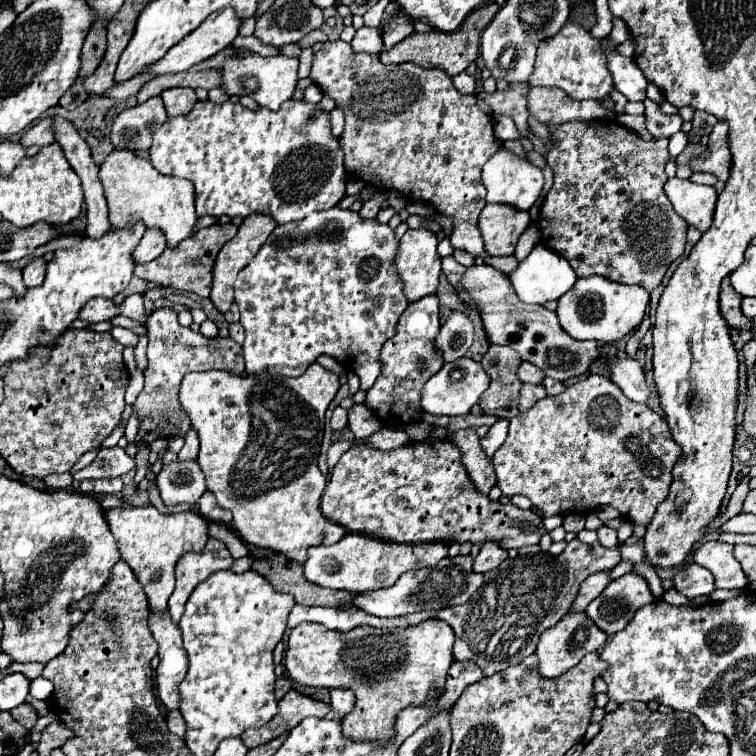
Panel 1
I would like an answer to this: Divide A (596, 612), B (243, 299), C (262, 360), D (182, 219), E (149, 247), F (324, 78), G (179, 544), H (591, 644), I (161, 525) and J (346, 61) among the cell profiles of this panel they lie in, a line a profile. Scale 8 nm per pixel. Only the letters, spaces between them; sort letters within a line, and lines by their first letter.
A
B C
D
E
F J
G I
H

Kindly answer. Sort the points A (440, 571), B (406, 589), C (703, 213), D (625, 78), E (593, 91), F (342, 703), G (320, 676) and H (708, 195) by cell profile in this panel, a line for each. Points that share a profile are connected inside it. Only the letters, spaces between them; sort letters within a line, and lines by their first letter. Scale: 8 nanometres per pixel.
A B
C H
D
E
F
G

